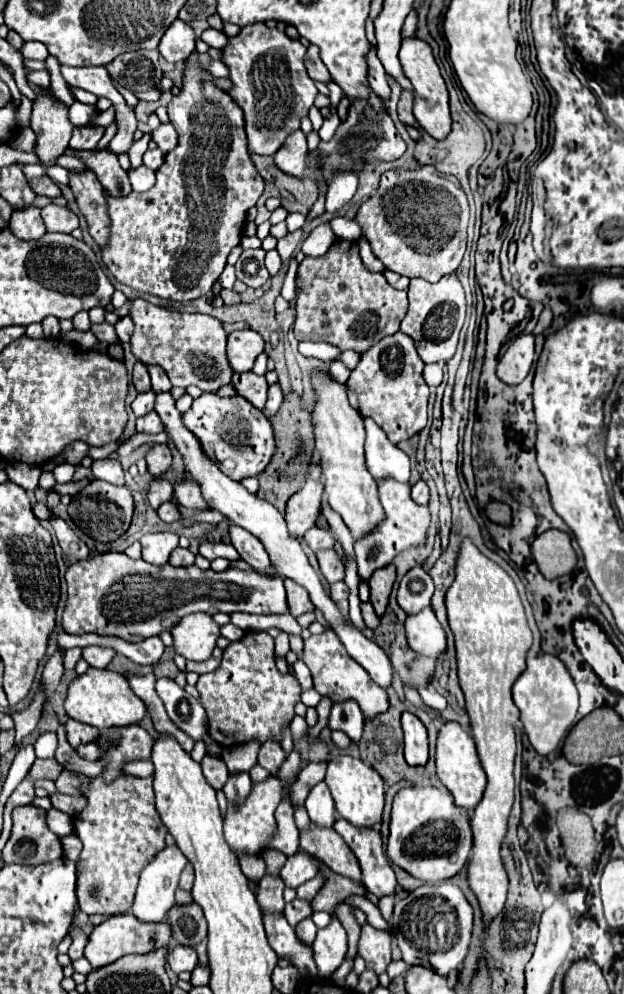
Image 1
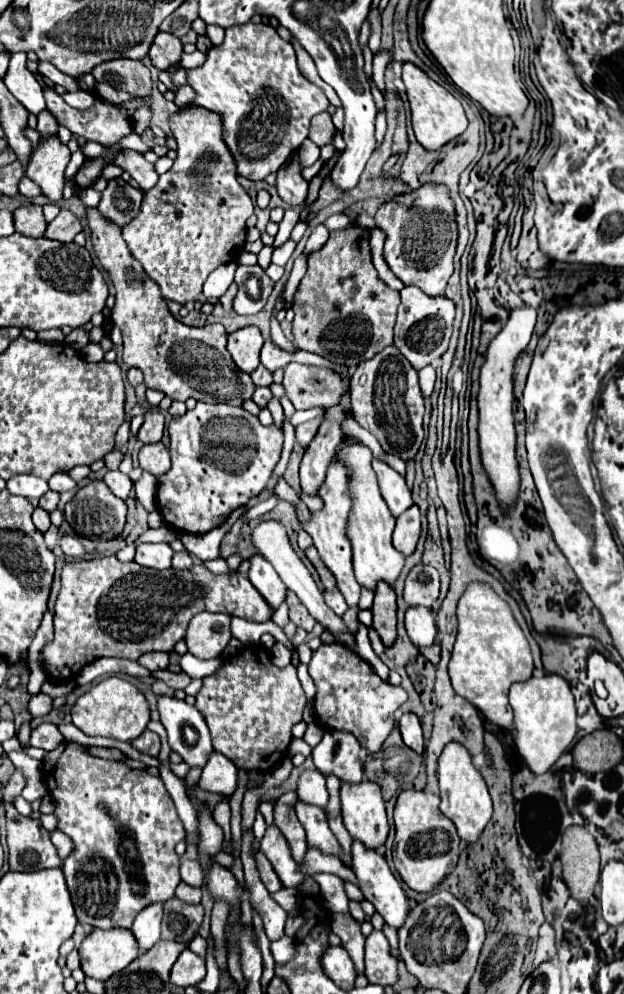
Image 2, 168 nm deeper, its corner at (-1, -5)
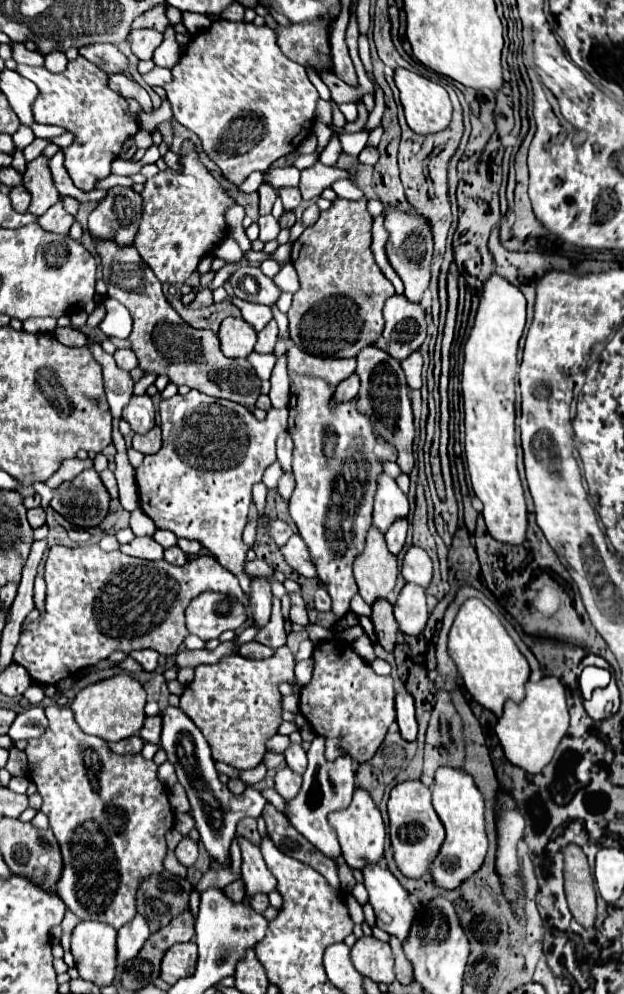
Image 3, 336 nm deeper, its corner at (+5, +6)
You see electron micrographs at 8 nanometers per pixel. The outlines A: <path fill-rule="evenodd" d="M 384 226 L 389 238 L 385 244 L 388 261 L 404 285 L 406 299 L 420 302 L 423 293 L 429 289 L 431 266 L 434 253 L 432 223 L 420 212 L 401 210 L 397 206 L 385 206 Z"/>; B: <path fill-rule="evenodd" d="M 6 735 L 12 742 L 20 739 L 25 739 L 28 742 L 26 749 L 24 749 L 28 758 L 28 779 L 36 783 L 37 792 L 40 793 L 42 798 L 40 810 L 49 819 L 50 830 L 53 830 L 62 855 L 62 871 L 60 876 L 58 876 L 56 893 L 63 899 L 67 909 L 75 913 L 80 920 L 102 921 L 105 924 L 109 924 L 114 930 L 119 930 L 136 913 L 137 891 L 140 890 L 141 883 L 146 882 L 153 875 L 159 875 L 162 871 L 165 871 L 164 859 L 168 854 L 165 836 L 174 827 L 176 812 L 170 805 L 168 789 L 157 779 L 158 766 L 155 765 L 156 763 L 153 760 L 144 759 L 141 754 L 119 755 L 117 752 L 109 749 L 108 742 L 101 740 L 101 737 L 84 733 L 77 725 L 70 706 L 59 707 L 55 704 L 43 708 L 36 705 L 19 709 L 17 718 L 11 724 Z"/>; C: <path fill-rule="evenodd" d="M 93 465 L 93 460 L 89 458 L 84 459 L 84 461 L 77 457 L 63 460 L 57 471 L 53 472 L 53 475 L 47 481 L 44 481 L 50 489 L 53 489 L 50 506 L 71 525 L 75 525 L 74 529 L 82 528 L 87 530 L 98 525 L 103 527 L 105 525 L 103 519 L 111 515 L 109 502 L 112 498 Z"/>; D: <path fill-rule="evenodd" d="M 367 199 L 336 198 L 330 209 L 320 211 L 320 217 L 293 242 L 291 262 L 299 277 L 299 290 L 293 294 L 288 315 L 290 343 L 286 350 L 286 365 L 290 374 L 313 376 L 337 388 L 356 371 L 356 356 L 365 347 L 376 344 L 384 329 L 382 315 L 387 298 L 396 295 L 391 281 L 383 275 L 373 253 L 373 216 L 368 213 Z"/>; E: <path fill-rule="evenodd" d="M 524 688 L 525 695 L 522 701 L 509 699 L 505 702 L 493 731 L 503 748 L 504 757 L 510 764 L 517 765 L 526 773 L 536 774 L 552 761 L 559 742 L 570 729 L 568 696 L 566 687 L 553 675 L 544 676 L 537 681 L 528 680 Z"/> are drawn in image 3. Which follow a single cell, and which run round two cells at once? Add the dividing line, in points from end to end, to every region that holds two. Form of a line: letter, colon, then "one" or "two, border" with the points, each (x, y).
A: one
B: two, border (45, 708), (44, 712), (48, 724), (39, 736), (33, 737), (28, 742)
C: two, border (92, 468), (84, 468), (71, 479), (61, 482), (53, 490)
D: two, border (290, 343), (316, 356), (355, 358)
E: one

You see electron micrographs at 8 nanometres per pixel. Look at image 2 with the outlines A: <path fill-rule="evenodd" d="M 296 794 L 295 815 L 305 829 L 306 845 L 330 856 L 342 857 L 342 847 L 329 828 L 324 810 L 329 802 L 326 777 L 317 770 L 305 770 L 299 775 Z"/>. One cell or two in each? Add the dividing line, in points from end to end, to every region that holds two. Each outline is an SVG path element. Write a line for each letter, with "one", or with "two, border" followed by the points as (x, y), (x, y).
A: two, border (298, 799), (300, 798), (303, 801), (323, 808)

